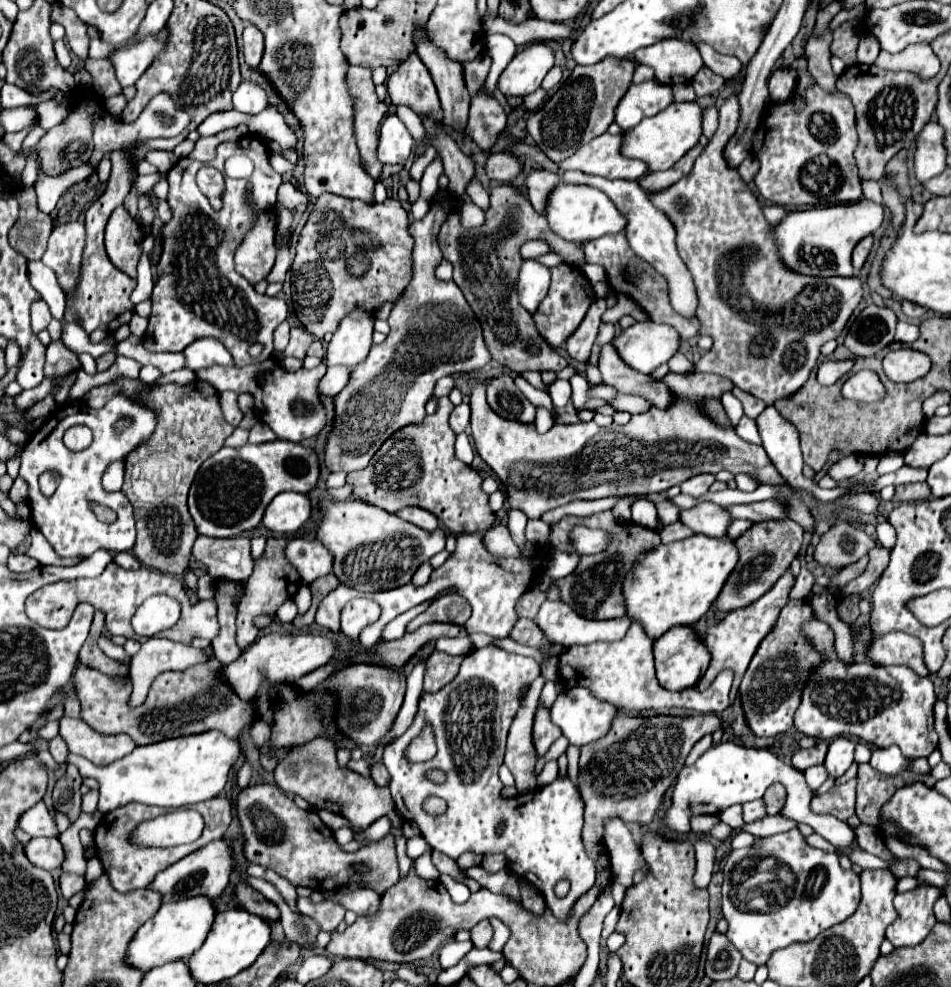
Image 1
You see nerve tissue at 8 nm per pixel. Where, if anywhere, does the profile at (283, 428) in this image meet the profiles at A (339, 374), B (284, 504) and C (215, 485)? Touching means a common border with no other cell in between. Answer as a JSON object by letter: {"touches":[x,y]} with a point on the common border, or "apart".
{"A":{"touches":[317,385]},"B":"apart","C":{"touches":[287,440]}}

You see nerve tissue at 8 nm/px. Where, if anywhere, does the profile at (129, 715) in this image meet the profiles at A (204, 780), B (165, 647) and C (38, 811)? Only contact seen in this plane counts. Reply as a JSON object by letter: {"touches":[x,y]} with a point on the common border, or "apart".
{"A":{"touches":[190,734]},"B":{"touches":[155,678]},"C":"apart"}

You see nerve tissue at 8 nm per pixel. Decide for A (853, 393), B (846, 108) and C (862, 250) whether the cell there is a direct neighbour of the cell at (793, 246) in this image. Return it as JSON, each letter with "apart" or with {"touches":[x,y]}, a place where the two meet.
{"A":"apart","B":{"touches":[824,205]},"C":{"touches":[852,251]}}

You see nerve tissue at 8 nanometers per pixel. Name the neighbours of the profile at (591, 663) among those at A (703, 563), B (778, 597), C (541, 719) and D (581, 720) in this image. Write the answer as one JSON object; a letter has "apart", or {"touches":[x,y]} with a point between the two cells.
{"A":{"touches":[643,630]},"B":{"touches":[715,678]},"C":"apart","D":{"touches":[593,696]}}

